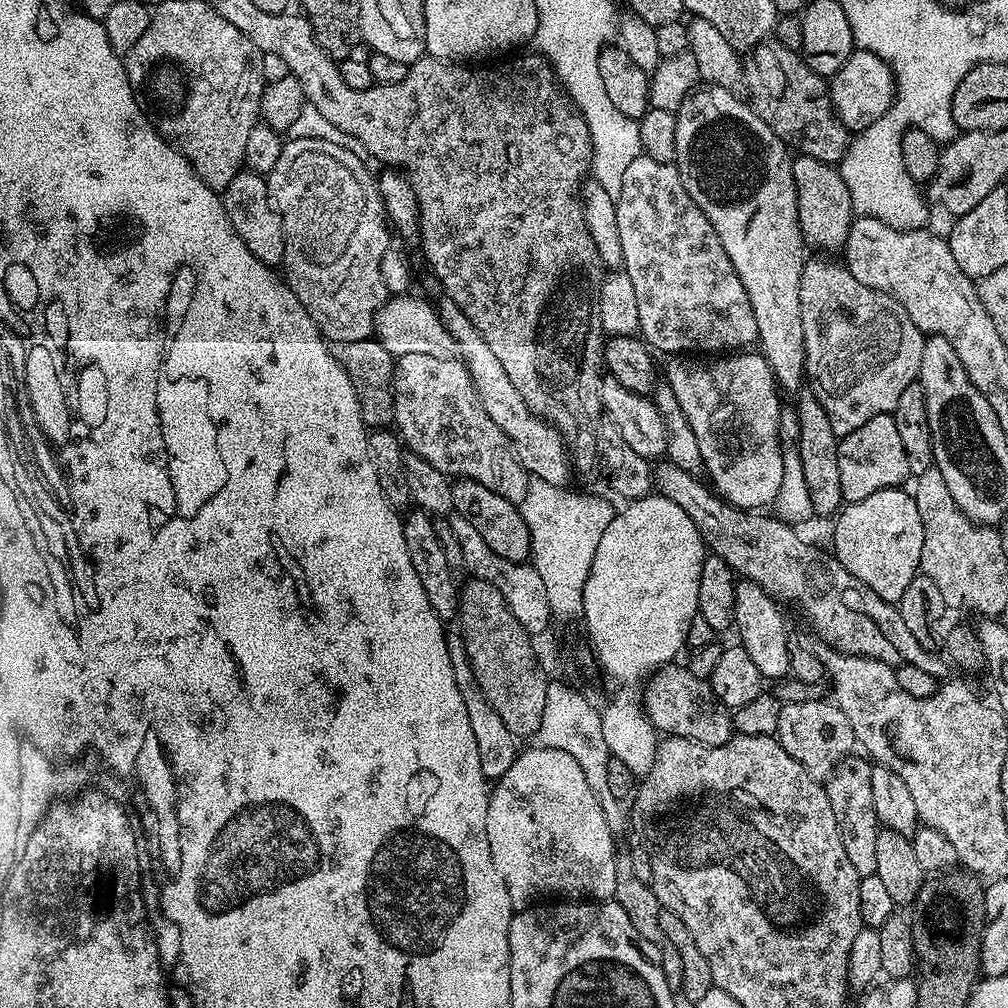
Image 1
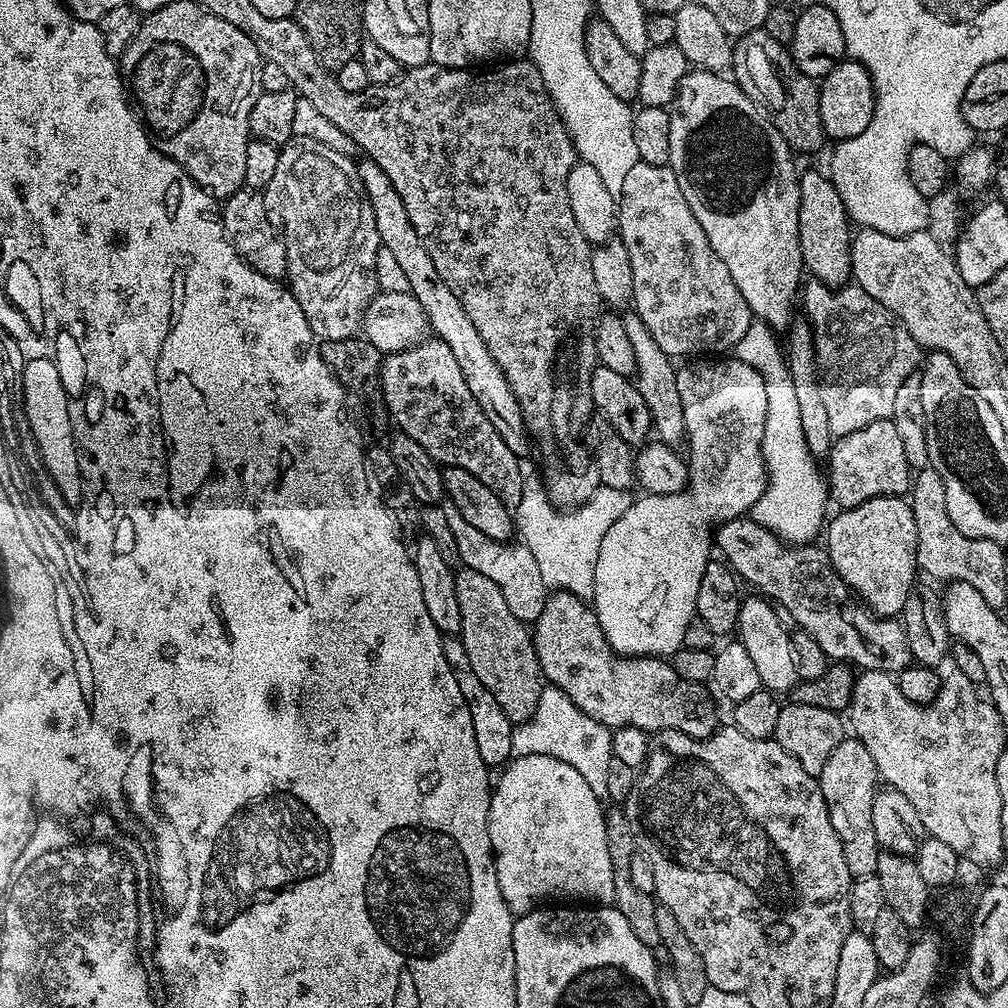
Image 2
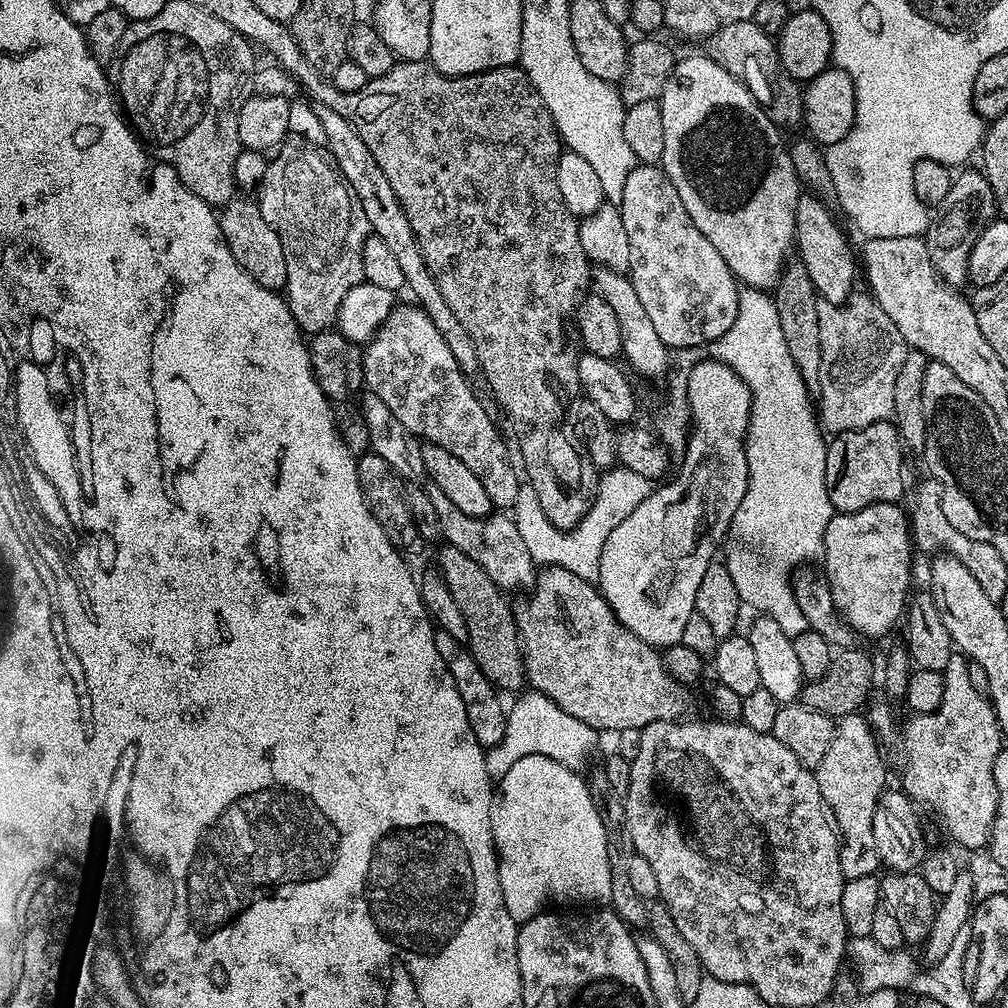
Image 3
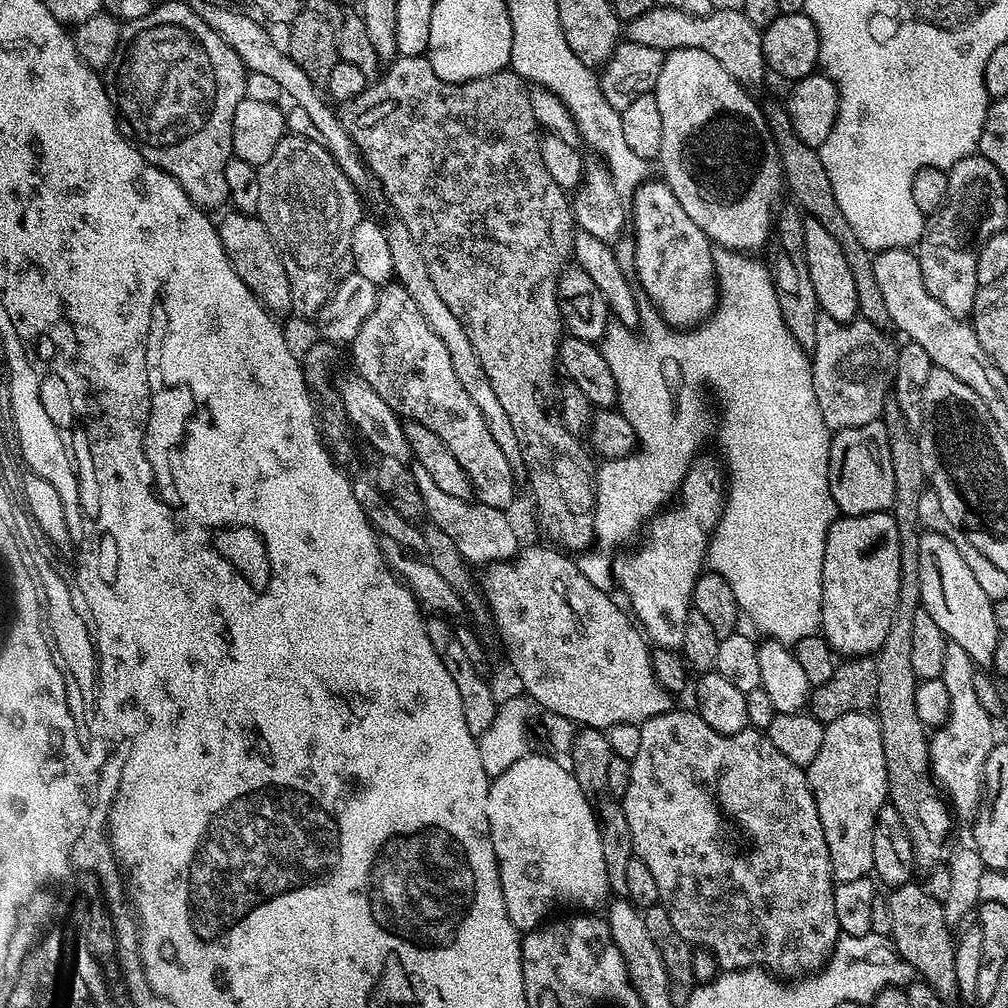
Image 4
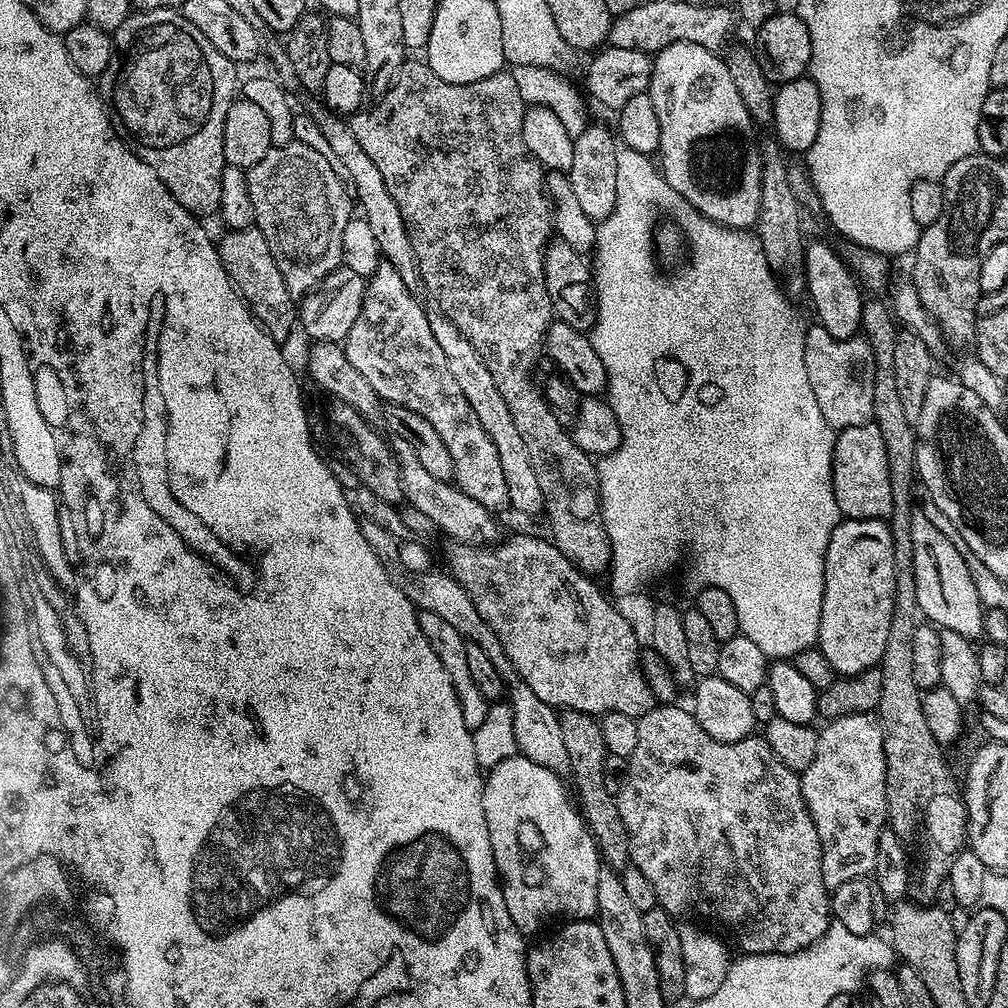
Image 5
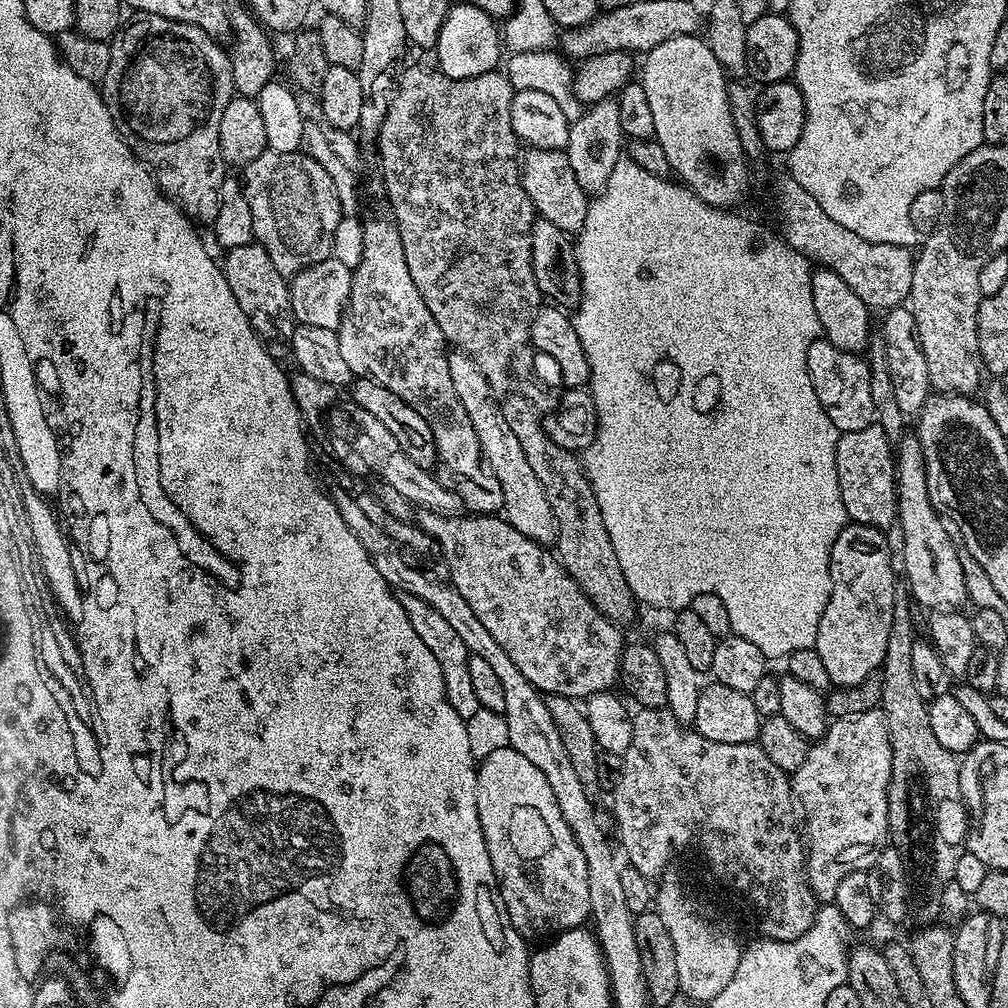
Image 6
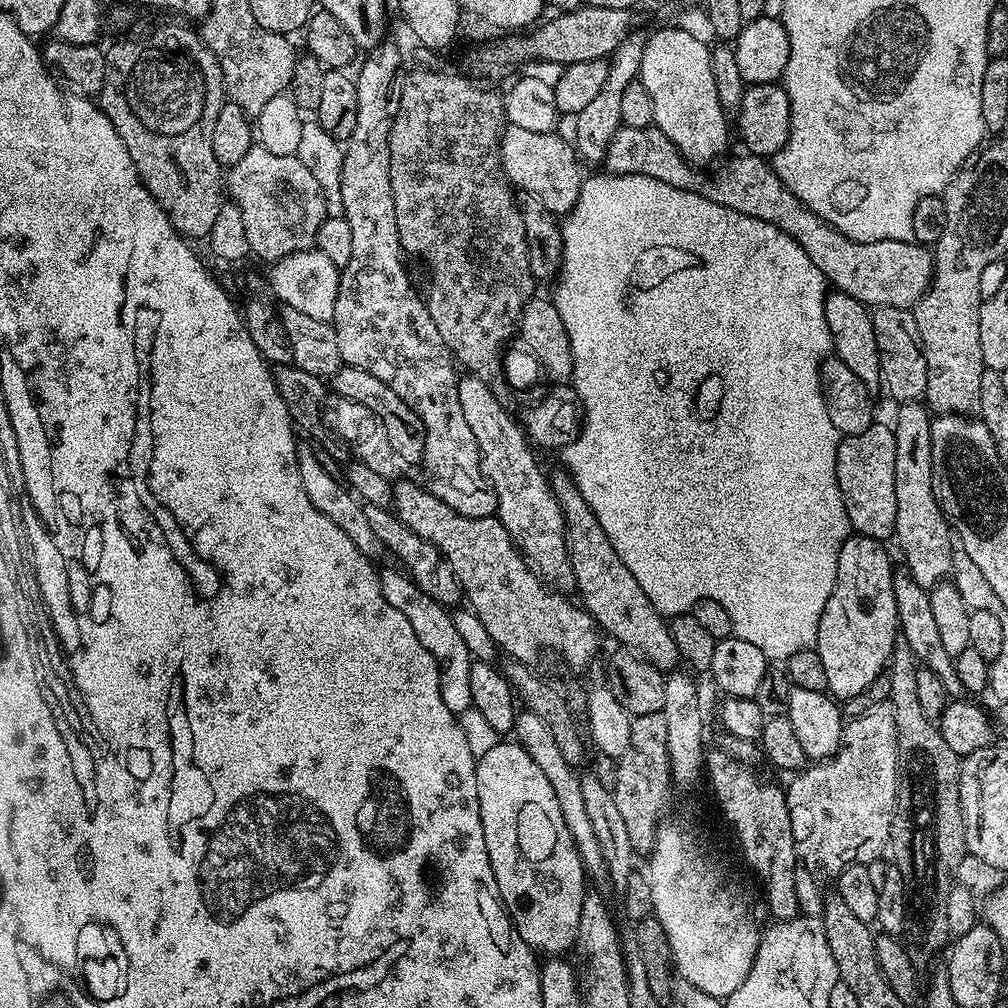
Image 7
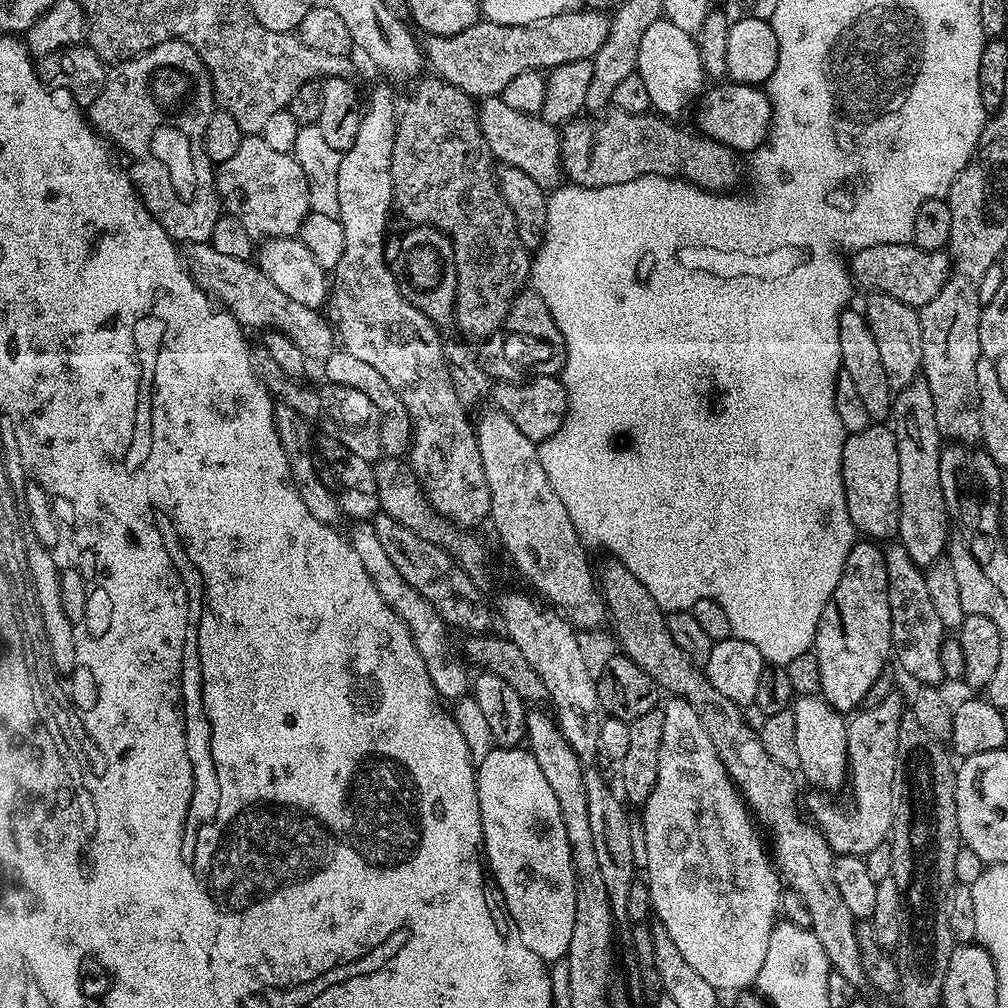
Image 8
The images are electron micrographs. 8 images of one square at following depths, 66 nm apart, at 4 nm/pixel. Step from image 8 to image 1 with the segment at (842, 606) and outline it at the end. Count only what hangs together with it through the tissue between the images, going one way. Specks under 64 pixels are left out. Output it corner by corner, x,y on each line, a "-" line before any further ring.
901,486
878,490
878,494
870,494
870,498
862,498
853,504
845,503
835,517
836,525
832,528
830,548
838,562
842,562
842,566
846,566
846,570
850,570
858,582
870,586
878,598
891,604
896,604
902,594
906,594
906,586
910,586
910,582
917,576
922,558
922,517
918,515
915,495
906,489

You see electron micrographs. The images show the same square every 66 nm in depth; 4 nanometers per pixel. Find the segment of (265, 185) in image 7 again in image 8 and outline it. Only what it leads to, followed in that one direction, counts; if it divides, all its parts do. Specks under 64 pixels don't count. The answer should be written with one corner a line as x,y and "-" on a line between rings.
263,135
243,137
235,154
215,169
216,195
223,211
238,218
253,238
286,240
295,237
310,211
308,179
295,156
270,150

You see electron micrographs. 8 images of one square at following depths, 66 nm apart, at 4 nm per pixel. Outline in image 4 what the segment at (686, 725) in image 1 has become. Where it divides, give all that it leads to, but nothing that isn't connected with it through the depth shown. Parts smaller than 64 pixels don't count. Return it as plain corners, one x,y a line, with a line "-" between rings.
555,546
548,548
527,548
521,547
517,551
514,562
503,564
487,565
484,577
479,577
478,587
484,594
484,601
488,603
491,623
496,623
496,628
500,631
500,640
505,644
504,652
508,655
508,660
512,663
512,668
516,671
516,676
520,679
520,684
525,693
530,697
531,703
538,706
541,704
546,711
552,712
553,717
560,717
563,720
571,721
573,725
585,728
598,728
601,730
611,730
617,726
639,726
645,724
650,718
654,718
663,712
673,711
673,693
668,692
654,678
652,669
652,648
644,641
645,633
634,623
633,617
627,611
624,612
595,584
592,576
582,574
579,563
571,555
565,554

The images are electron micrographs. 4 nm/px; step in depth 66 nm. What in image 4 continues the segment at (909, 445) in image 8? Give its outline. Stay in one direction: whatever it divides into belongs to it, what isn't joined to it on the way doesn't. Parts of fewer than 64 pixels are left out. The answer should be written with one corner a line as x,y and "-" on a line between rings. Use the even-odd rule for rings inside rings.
921,531
919,543
919,581
923,611
938,622
951,643
962,646
966,654
978,666
988,666
996,659
996,647
1000,645
1001,633
998,622
994,622
994,603
991,596
978,586
970,566
958,554
958,546
950,542
941,532
-
988,664
988,665
984,665

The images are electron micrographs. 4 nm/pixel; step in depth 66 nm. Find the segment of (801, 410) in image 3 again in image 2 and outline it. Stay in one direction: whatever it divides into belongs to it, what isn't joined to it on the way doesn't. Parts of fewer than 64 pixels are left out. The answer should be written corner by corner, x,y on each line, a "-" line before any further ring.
753,322
742,342
738,342
734,349
735,359
754,366
762,374
766,384
768,395
768,417
764,423
764,441
762,442
762,454
764,456
764,468
768,471
768,485
764,488
762,498
752,508
751,519
757,520
762,526
766,526
781,540
795,546
815,541
816,535
821,535
829,515
830,497
825,477
816,469
818,460
812,456
806,437
802,432
801,411
798,410
797,392
794,391
794,383
791,382
791,372
788,369
786,352
783,347
776,345
777,333
769,328
767,324

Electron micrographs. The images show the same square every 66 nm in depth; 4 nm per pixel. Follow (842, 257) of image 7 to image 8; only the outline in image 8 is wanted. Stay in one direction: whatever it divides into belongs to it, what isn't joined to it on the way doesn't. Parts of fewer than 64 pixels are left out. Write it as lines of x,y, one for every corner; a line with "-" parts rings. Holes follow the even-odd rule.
609,111
601,120
577,118
565,123
560,142
562,172
571,183
587,188
618,186
643,176
685,179
706,192
728,194
742,180
742,160
732,149
703,134
691,136
659,114
-
741,160
741,164
740,164
-
911,242
866,246
850,256
850,275
859,287
861,284
868,288
869,293
881,292
890,298
898,298
898,302
906,302
917,310
942,290
949,271
950,257
947,251
927,252

